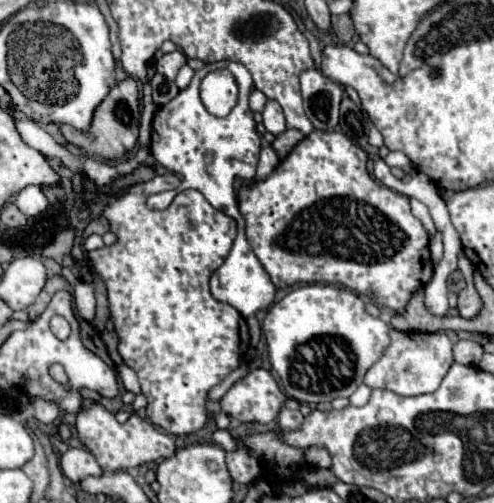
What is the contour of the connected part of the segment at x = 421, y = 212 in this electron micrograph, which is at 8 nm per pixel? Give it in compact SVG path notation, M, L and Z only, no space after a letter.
M410 198L410 206L412 206L412 214L426 226L426 230L430 232L430 236L434 236L436 226L434 226L434 222L432 222L432 218L430 218L428 208L426 208L422 202L418 202L416 198Z

